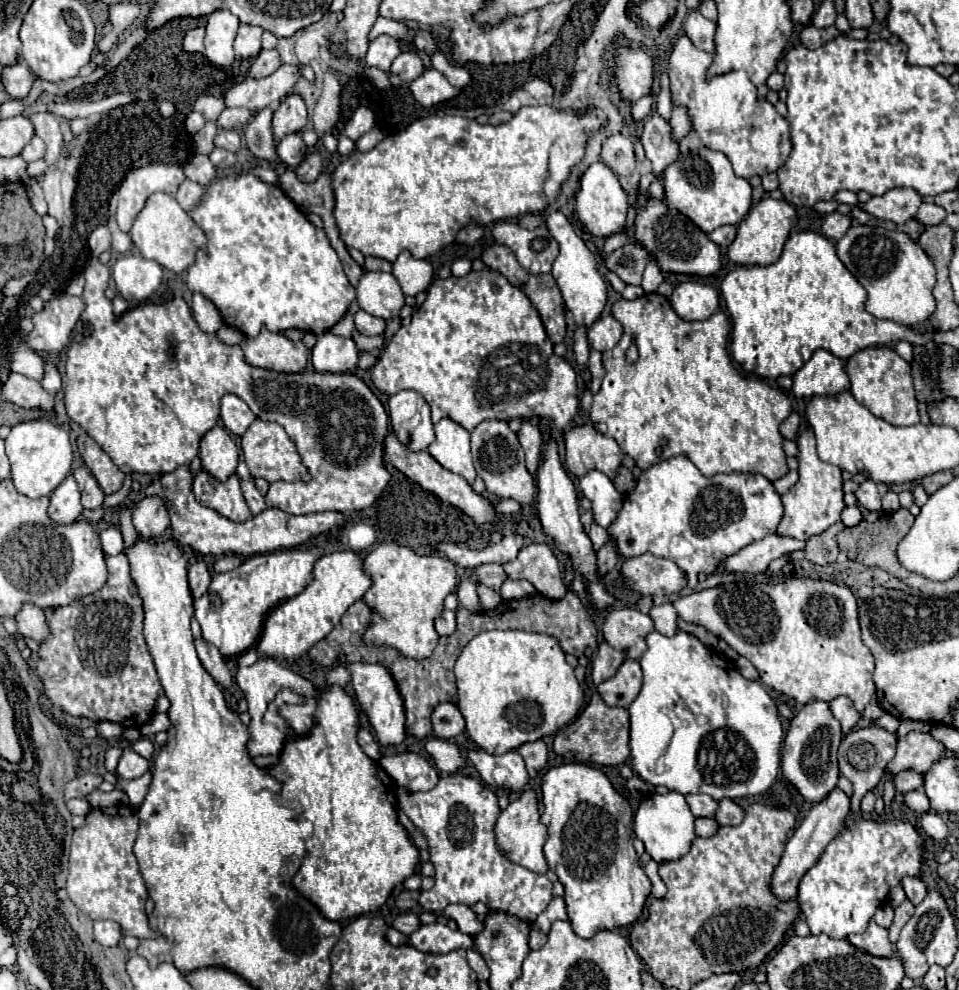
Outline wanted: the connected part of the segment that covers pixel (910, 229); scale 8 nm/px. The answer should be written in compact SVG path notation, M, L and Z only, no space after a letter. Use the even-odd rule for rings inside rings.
M908 220L906 224L902 224L902 226L898 226L898 230L902 230L902 232L906 232L912 240L918 240L920 238L920 234L924 232L924 224L920 224L918 220Z

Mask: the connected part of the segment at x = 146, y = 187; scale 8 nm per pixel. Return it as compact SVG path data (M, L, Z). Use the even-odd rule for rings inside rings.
M154 162L130 172L118 188L120 204L116 210L116 222L122 232L132 228L134 218L144 208L146 200L154 192L176 194L178 186L186 178L182 166ZM122 210L122 212L120 212Z

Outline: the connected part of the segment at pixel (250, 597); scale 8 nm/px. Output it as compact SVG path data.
M292 548L248 558L236 570L214 574L208 592L194 602L194 616L206 642L214 644L226 658L236 658L252 648L260 636L266 614L280 602L300 594L312 580L312 566L320 558L318 548Z

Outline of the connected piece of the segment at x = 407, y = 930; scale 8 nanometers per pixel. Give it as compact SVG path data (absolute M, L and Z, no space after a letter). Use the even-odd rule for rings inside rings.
M414 912L400 914L400 916L396 916L394 922L392 922L392 928L396 928L398 932L402 932L402 934L406 934L406 936L410 936L418 926L420 926L420 920L418 920L418 914L414 914Z

